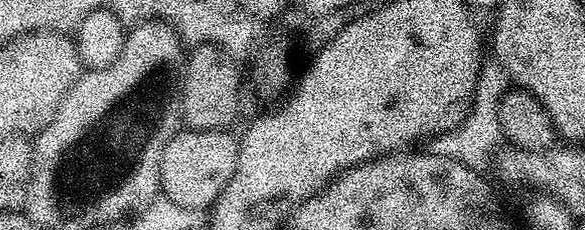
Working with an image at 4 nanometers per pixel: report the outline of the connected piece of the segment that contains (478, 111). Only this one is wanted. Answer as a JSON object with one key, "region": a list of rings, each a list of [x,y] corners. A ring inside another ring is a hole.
{"region":[[[496,62],[486,63],[477,78],[477,90],[471,101],[471,107],[465,113],[465,119],[450,132],[442,132],[432,137],[432,155],[449,156],[468,168],[485,170],[488,164],[490,167],[491,157],[499,146],[497,105],[503,102],[503,98],[510,91],[511,81],[509,75],[505,73],[505,67]]]}

